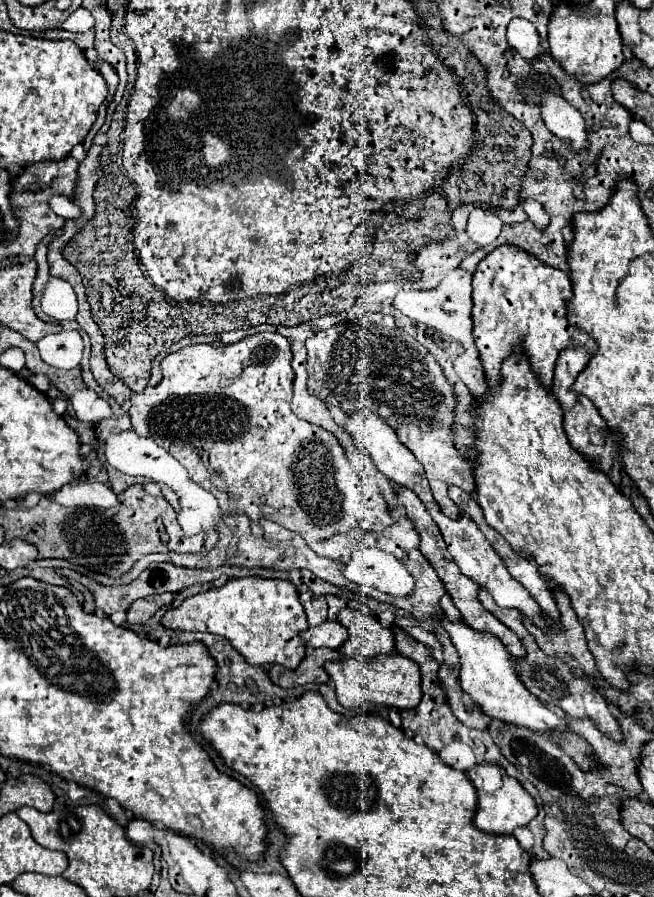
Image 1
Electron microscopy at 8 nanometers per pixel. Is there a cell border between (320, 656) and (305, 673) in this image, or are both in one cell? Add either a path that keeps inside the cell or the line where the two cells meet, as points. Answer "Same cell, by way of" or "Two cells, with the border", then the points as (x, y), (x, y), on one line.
Same cell, by way of (313, 666)

